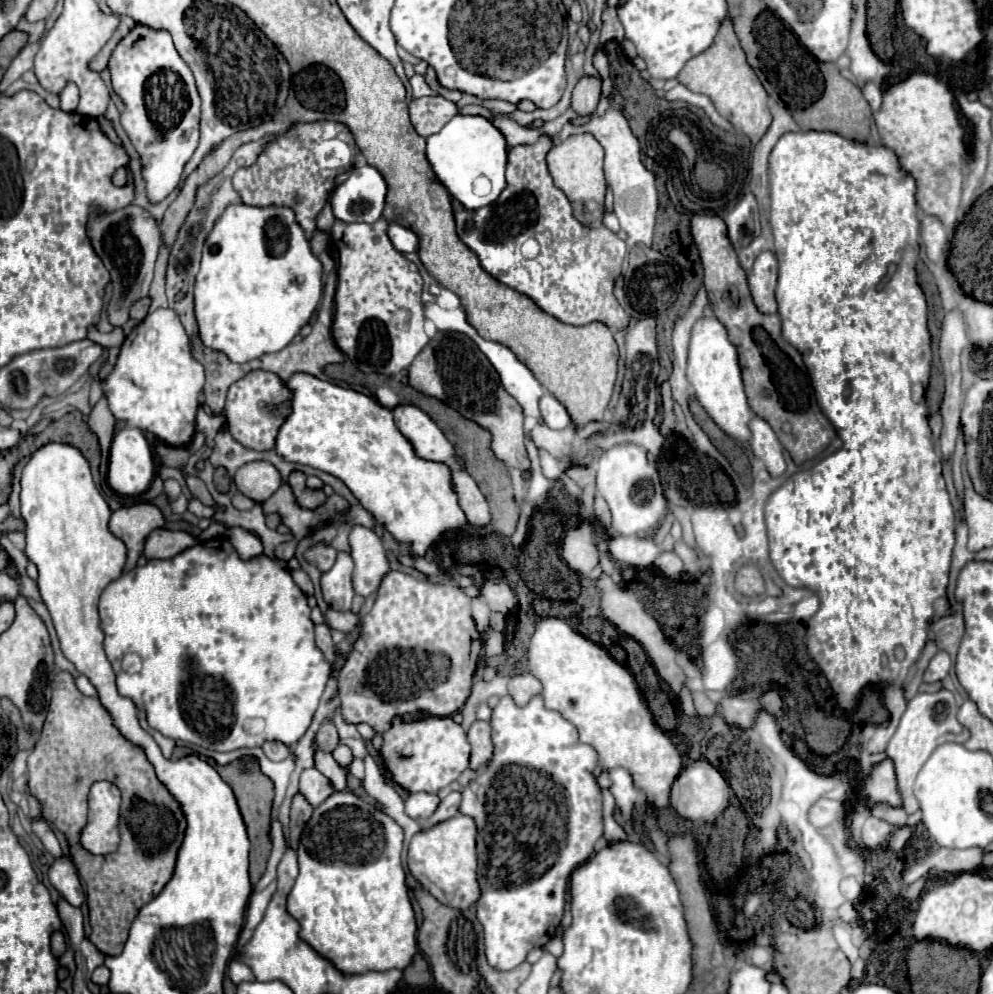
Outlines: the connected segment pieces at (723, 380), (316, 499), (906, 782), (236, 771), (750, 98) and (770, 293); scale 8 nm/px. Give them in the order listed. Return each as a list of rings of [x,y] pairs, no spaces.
[[[703,317],[693,327],[693,335],[689,341],[687,379],[693,385],[695,397],[699,399],[703,409],[729,437],[733,437],[739,443],[745,443],[751,439],[749,421],[753,417],[753,411],[749,409],[747,396],[743,391],[737,351],[735,351],[735,345],[727,339],[725,327],[715,317]]]
[[[293,471],[291,479],[287,479],[289,487],[293,489],[295,495],[295,503],[301,509],[317,509],[319,505],[323,505],[327,501],[327,495],[323,489],[311,489],[305,483],[305,473],[301,471]]]
[[[941,689],[937,693],[917,693],[907,703],[907,711],[903,713],[901,723],[887,745],[887,757],[895,763],[899,793],[903,797],[903,809],[907,813],[915,813],[919,809],[919,803],[913,795],[913,783],[915,783],[919,769],[925,765],[925,759],[929,759],[929,755],[941,743],[947,743],[947,741],[965,743],[969,739],[969,731],[965,727],[961,727],[961,723],[957,721],[957,711],[959,711],[959,707],[955,703],[955,697],[947,689]]]
[[[243,757],[237,759],[225,767],[215,765],[217,773],[221,775],[221,779],[225,779],[225,783],[229,783],[229,787],[233,787],[233,793],[237,795],[237,803],[241,809],[241,815],[245,819],[247,831],[249,831],[249,841],[251,841],[251,853],[249,853],[249,877],[251,883],[257,885],[257,881],[261,879],[261,875],[265,873],[265,865],[271,853],[271,839],[269,839],[269,821],[271,821],[271,805],[273,805],[273,783],[269,777],[265,777],[259,771],[259,765],[255,759],[251,757]]]
[[[725,19],[721,23],[713,45],[709,49],[705,49],[701,55],[689,59],[689,63],[685,63],[685,67],[681,69],[677,79],[685,87],[689,87],[693,93],[709,95],[709,99],[713,99],[713,105],[717,107],[717,111],[721,111],[721,117],[729,119],[739,133],[743,133],[751,139],[751,143],[757,143],[759,137],[763,137],[765,131],[769,129],[771,113],[767,109],[767,99],[769,99],[767,91],[761,85],[761,81],[757,79],[757,75],[753,73],[753,69],[749,67],[749,63],[745,61],[745,53],[737,41],[731,19]]]
[[[763,251],[749,273],[749,289],[761,313],[777,313],[775,285],[777,285],[777,259],[771,251]]]

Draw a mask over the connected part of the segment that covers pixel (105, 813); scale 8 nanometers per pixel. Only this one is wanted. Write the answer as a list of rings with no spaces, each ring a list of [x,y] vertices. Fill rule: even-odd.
[[[109,781],[95,782],[90,789],[89,819],[79,835],[79,843],[93,855],[107,855],[119,847],[121,791]]]

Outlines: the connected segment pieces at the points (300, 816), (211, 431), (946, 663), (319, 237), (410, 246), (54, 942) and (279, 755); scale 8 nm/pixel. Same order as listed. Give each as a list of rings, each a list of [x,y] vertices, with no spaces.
[[[297,793],[291,801],[291,819],[289,819],[289,839],[291,839],[293,849],[297,849],[299,835],[305,823],[311,819],[311,815],[313,815],[313,805],[301,793]]]
[[[199,409],[199,413],[197,413],[197,429],[207,435],[209,445],[213,445],[213,439],[215,439],[221,425],[225,425],[225,413],[213,415],[213,413],[205,413],[203,409]]]
[[[939,651],[933,659],[931,659],[931,663],[929,663],[929,667],[927,667],[927,671],[925,671],[925,681],[927,683],[935,683],[935,681],[943,681],[947,675],[949,675],[949,669],[951,669],[951,661],[949,661],[949,655],[945,653],[945,651]]]
[[[317,231],[317,233],[313,235],[313,239],[311,239],[311,251],[313,251],[315,255],[319,255],[319,253],[323,253],[323,251],[325,251],[327,243],[329,243],[329,235],[327,235],[327,233]]]
[[[389,223],[389,229],[387,229],[387,235],[393,243],[393,247],[401,253],[411,253],[411,251],[417,251],[417,235],[397,223]]]
[[[55,931],[53,935],[51,935],[51,950],[53,955],[56,958],[61,957],[63,953],[65,953],[65,949],[67,949],[67,941],[65,941],[65,933],[63,931]]]
[[[277,741],[265,743],[265,745],[263,745],[263,751],[265,751],[265,755],[267,755],[269,759],[273,759],[273,761],[283,761],[283,759],[287,759],[287,757],[291,755],[291,749],[289,749],[287,745],[283,745],[283,743],[277,743]]]

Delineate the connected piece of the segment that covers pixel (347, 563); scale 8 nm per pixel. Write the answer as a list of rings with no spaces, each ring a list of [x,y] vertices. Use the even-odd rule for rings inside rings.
[[[339,553],[333,569],[323,573],[323,577],[321,577],[323,599],[335,611],[351,609],[351,603],[355,597],[355,591],[351,585],[351,573],[353,573],[353,561],[351,561],[349,553]]]

